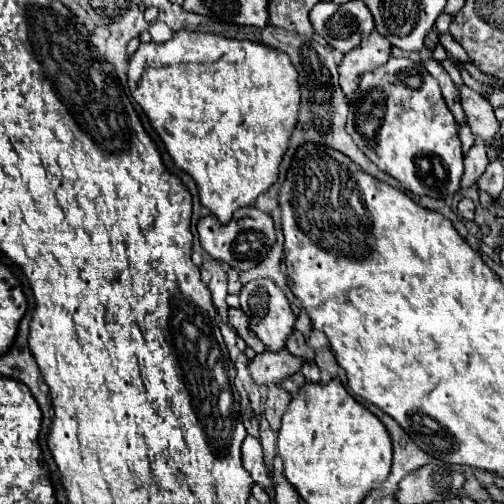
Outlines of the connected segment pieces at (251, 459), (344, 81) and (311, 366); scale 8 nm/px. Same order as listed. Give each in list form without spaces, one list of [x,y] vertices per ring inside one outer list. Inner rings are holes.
[[[246,436],[242,442],[242,466],[250,472],[254,482],[260,484],[264,490],[272,488],[272,482],[268,478],[268,468],[264,464],[260,440],[254,436]]]
[[[372,32],[362,38],[362,42],[348,54],[344,54],[344,60],[338,66],[340,72],[340,86],[346,96],[354,94],[360,86],[360,78],[364,72],[370,72],[378,66],[382,66],[390,58],[388,40],[380,36],[378,32]]]
[[[306,360],[302,364],[302,370],[300,372],[304,374],[306,382],[320,382],[320,370],[318,370],[318,366],[316,366],[314,360]]]

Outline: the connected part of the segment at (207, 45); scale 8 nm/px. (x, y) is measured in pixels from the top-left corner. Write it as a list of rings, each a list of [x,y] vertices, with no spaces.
[[[180,30],[176,32],[168,42],[164,44],[140,44],[138,50],[132,54],[130,58],[130,70],[128,70],[128,86],[130,92],[134,96],[134,100],[142,106],[142,110],[146,112],[146,116],[150,118],[154,130],[158,132],[158,136],[162,138],[168,154],[172,156],[174,164],[178,168],[182,168],[184,172],[188,172],[194,182],[198,184],[198,192],[200,192],[200,202],[202,206],[206,206],[220,222],[232,220],[232,214],[242,208],[242,206],[252,206],[256,202],[256,198],[266,192],[276,180],[278,180],[278,170],[280,170],[280,162],[288,150],[288,142],[290,136],[298,124],[298,110],[300,110],[300,84],[298,84],[298,72],[290,60],[290,56],[286,52],[274,50],[262,42],[252,42],[252,40],[236,40],[236,38],[224,38],[218,34],[210,34],[210,32],[188,32],[188,30]]]

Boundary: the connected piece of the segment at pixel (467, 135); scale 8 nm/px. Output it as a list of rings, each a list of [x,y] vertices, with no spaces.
[[[467,123],[462,125],[458,131],[458,136],[462,144],[462,151],[463,154],[465,154],[472,147],[472,144],[474,143],[474,136]]]

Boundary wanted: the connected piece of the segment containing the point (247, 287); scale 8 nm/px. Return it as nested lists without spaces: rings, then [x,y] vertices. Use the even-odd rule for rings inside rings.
[[[256,278],[244,284],[240,290],[240,306],[248,314],[254,332],[270,352],[278,352],[280,348],[284,348],[284,340],[288,338],[288,332],[292,332],[296,316],[290,310],[290,302],[286,294],[270,278]]]

